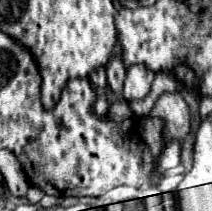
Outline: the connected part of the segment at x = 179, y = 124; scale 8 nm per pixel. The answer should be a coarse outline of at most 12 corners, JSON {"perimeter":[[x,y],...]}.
{"perimeter":[[184,86],[164,92],[150,112],[166,120],[166,142],[186,138],[190,110]]}

